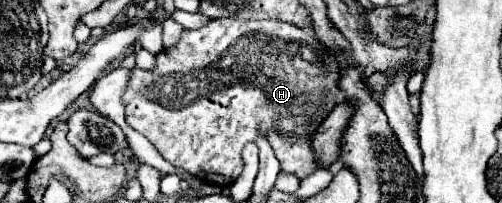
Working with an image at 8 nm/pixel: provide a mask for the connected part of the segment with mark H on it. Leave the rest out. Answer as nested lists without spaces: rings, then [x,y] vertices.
[[[215,19],[215,21],[209,21],[205,27],[201,29],[195,29],[195,31],[183,31],[181,33],[181,39],[169,47],[169,49],[163,49],[157,57],[155,57],[155,67],[153,69],[137,69],[133,67],[131,69],[131,81],[129,81],[129,87],[125,89],[125,95],[123,95],[123,105],[125,105],[125,119],[127,119],[127,125],[139,133],[143,133],[151,143],[153,147],[161,153],[161,157],[165,161],[169,161],[173,167],[177,169],[183,169],[191,175],[195,175],[197,179],[201,179],[203,183],[211,183],[211,185],[219,185],[219,187],[227,187],[231,185],[243,171],[243,159],[241,159],[241,151],[243,151],[243,145],[255,141],[261,133],[265,133],[269,137],[269,143],[277,155],[277,159],[281,161],[281,169],[287,171],[287,173],[293,173],[297,175],[299,179],[313,173],[317,169],[317,163],[315,163],[315,155],[313,155],[313,149],[311,149],[311,137],[313,133],[317,131],[317,127],[321,125],[321,119],[327,117],[327,113],[343,99],[339,87],[337,87],[337,81],[331,79],[329,71],[321,65],[337,65],[335,57],[315,39],[313,33],[309,33],[309,29],[299,29],[299,27],[293,27],[289,23],[281,23],[281,21],[241,21],[241,19]]]

